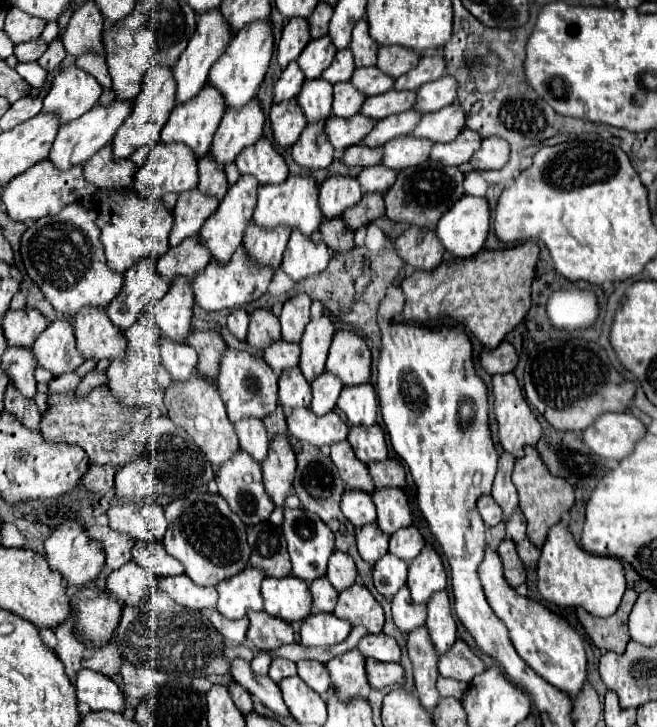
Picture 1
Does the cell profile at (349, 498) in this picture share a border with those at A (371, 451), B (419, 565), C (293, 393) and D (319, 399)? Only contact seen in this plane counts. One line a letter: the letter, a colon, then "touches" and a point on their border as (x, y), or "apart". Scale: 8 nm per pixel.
A: apart
B: apart
C: apart
D: apart

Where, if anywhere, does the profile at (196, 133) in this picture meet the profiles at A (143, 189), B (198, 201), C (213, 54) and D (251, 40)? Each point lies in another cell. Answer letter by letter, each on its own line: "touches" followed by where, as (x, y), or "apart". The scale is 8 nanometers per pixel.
A: touches (183, 143)
B: apart
C: touches (194, 95)
D: touches (218, 94)

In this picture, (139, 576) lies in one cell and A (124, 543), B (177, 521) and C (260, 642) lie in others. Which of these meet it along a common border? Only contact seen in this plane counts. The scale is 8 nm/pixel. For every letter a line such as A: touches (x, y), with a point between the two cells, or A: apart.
A: touches (120, 567)
B: apart
C: apart

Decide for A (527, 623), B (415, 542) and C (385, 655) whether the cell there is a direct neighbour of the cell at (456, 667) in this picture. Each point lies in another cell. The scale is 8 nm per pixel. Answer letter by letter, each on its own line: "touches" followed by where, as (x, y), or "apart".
A: apart
B: apart
C: apart

